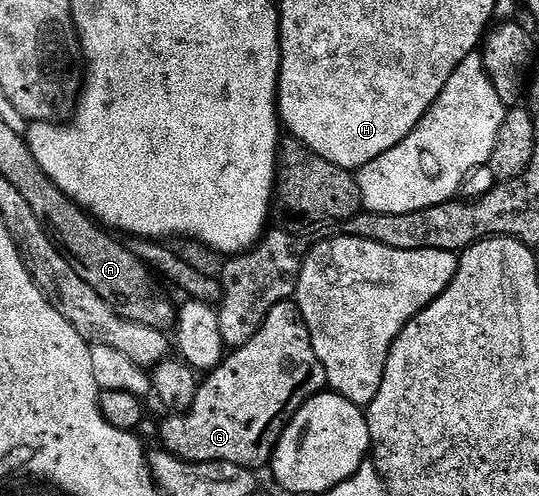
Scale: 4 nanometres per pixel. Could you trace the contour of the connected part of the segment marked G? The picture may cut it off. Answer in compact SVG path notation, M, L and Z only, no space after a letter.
M286 301L275 305L275 309L271 309L271 313L267 313L267 321L263 321L263 325L259 329L259 333L255 333L255 337L251 337L251 341L247 341L247 345L230 350L225 358L221 360L220 365L215 370L208 372L200 380L197 392L195 393L195 401L189 406L189 410L184 413L173 413L168 417L169 420L161 427L161 439L164 450L170 451L173 455L177 455L180 459L185 459L188 463L210 463L211 461L227 461L234 463L240 467L248 467L250 469L263 468L273 458L273 451L277 447L277 443L281 440L281 435L285 431L285 427L292 421L293 415L309 399L315 398L321 392L326 390L325 370L319 361L319 357L315 357L315 345L311 345L311 333L307 329L307 321L303 321L303 313L297 308L296 302Z

